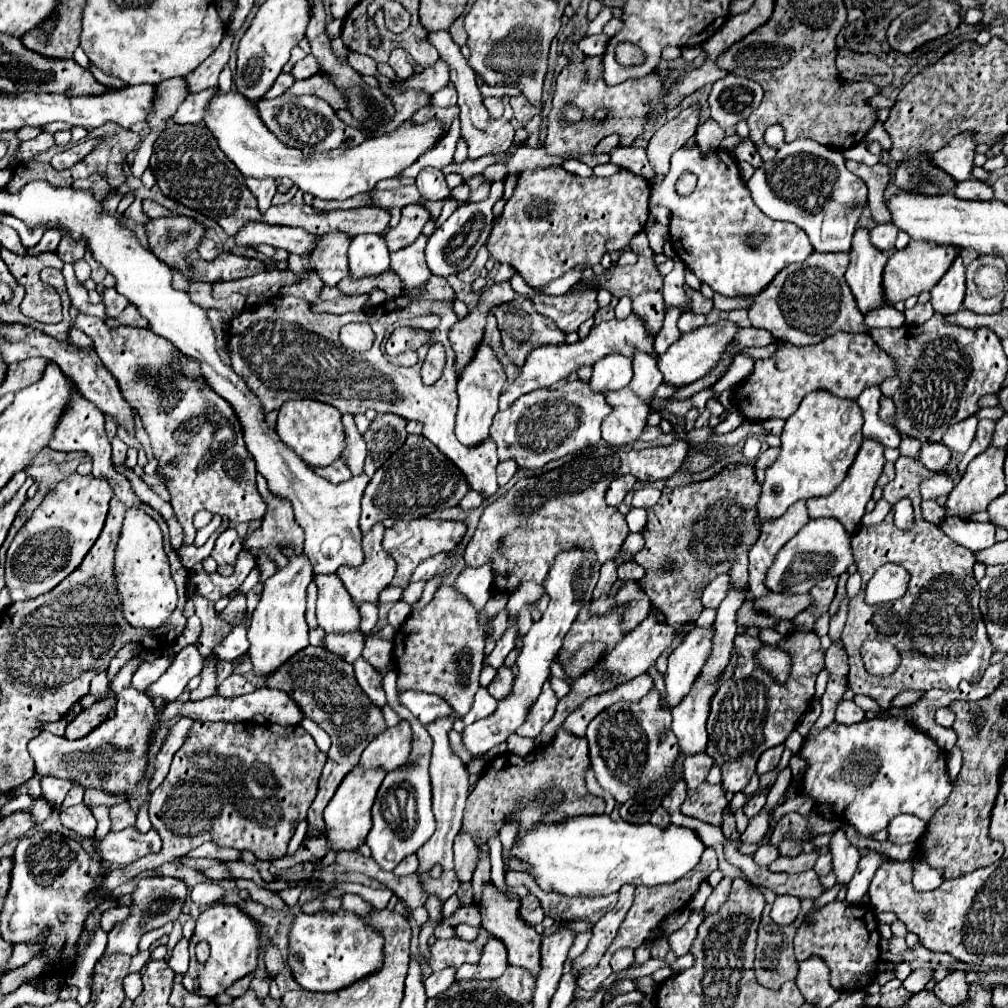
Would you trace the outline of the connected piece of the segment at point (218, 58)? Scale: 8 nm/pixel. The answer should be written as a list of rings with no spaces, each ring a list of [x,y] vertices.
[[[226,30],[220,46],[194,72],[186,76],[190,92],[200,92],[218,84],[218,74],[222,72],[222,68],[228,64],[228,58],[230,58],[232,40],[234,40],[234,32]]]

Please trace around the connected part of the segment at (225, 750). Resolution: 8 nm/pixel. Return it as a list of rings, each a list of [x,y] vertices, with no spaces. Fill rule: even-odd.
[[[196,722],[192,726],[192,732],[188,734],[188,740],[184,742],[184,746],[174,754],[174,760],[172,760],[172,766],[170,766],[170,772],[168,772],[166,780],[152,792],[152,798],[150,798],[150,822],[152,822],[152,828],[162,838],[162,850],[158,854],[150,854],[150,856],[144,856],[144,858],[136,860],[130,866],[132,878],[136,874],[140,874],[140,872],[154,870],[154,868],[158,868],[164,862],[172,862],[174,858],[186,856],[190,850],[198,848],[204,842],[216,842],[218,846],[236,848],[236,850],[250,850],[250,852],[254,852],[254,856],[258,860],[268,860],[268,862],[274,862],[274,860],[286,856],[286,846],[288,846],[298,822],[306,820],[306,812],[308,812],[310,804],[316,798],[318,780],[320,780],[324,762],[326,762],[326,754],[318,750],[318,746],[312,740],[312,736],[300,726],[278,726],[278,724],[262,724],[262,726],[258,726],[254,722]]]

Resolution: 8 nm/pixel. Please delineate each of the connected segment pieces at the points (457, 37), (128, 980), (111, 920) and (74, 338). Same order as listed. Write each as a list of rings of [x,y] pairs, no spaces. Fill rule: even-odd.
[[[461,15],[460,18],[456,18],[454,22],[452,22],[452,26],[448,28],[448,32],[450,32],[450,36],[452,36],[452,40],[458,44],[458,46],[462,46],[462,44],[466,44],[466,32],[464,32],[464,16]]]
[[[132,973],[126,976],[123,980],[123,988],[126,994],[126,998],[130,998],[130,1000],[134,1000],[134,998],[138,996],[138,992],[140,992],[140,990],[143,990],[141,974]]]
[[[117,906],[105,911],[101,917],[102,929],[109,932],[119,921],[124,920],[124,916],[128,916],[126,906]]]
[[[72,328],[72,330],[70,330],[70,334],[68,334],[68,342],[70,342],[72,346],[76,346],[78,350],[92,350],[92,348],[94,348],[92,338],[90,338],[88,334],[84,334],[84,332],[80,332],[80,330],[76,330],[76,328]]]

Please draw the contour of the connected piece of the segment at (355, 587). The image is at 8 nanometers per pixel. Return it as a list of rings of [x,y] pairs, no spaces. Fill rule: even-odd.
[[[380,522],[372,528],[372,532],[362,538],[364,562],[358,568],[340,566],[336,570],[338,578],[344,582],[356,604],[364,600],[376,602],[380,590],[384,590],[396,574],[396,562],[382,550],[384,530],[386,528]]]

